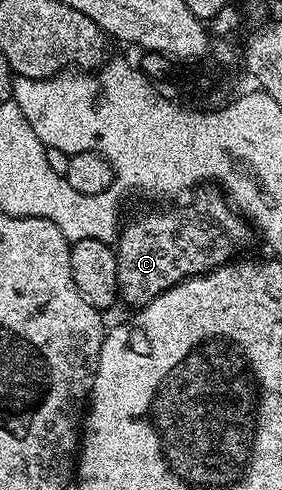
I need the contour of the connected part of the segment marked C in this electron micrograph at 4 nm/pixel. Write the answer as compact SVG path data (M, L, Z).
M208 190L197 191L197 196L181 208L172 208L169 212L144 212L121 227L114 244L116 291L121 301L136 304L132 306L149 304L158 298L158 294L191 276L213 272L215 268L233 263L243 253L240 251L248 244L249 225L219 191L204 191Z

